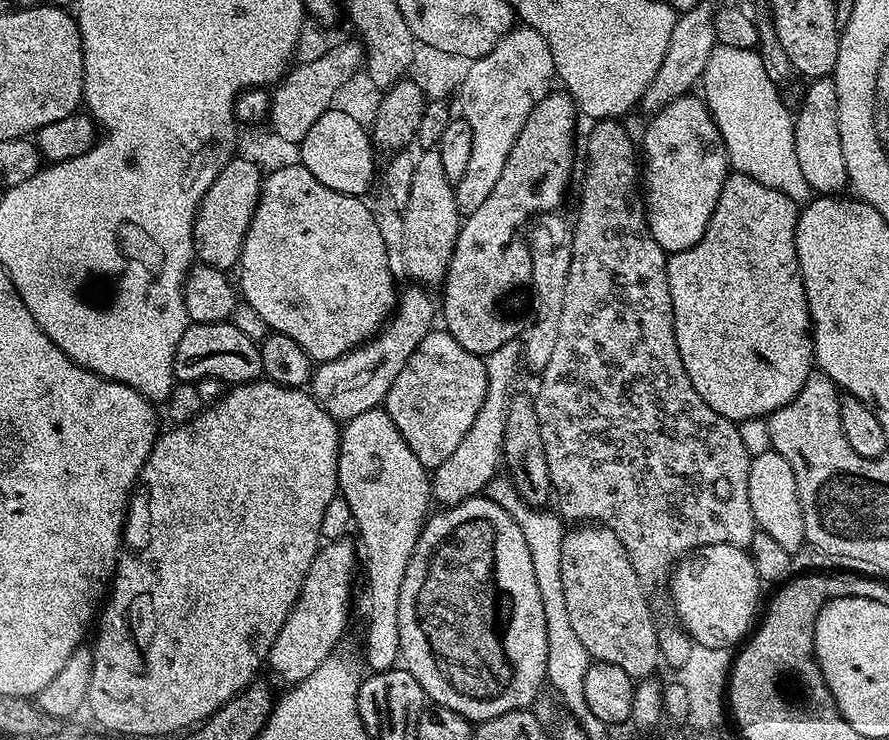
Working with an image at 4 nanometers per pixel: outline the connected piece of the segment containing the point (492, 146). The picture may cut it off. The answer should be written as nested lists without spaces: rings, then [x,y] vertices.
[[[527,26],[513,27],[512,31],[506,34],[506,38],[502,38],[502,42],[498,42],[498,46],[490,50],[490,54],[473,60],[469,73],[458,89],[459,115],[466,122],[470,122],[470,131],[474,133],[474,143],[470,149],[470,162],[466,166],[466,174],[462,174],[462,178],[454,184],[456,205],[460,213],[467,214],[478,210],[478,206],[486,202],[486,197],[490,195],[490,190],[494,190],[494,185],[502,174],[502,166],[506,164],[506,158],[518,134],[522,132],[522,126],[526,126],[526,118],[530,118],[539,100],[548,95],[553,87],[555,76],[554,58],[550,54],[550,46],[546,46],[546,38],[542,38],[542,34]]]

